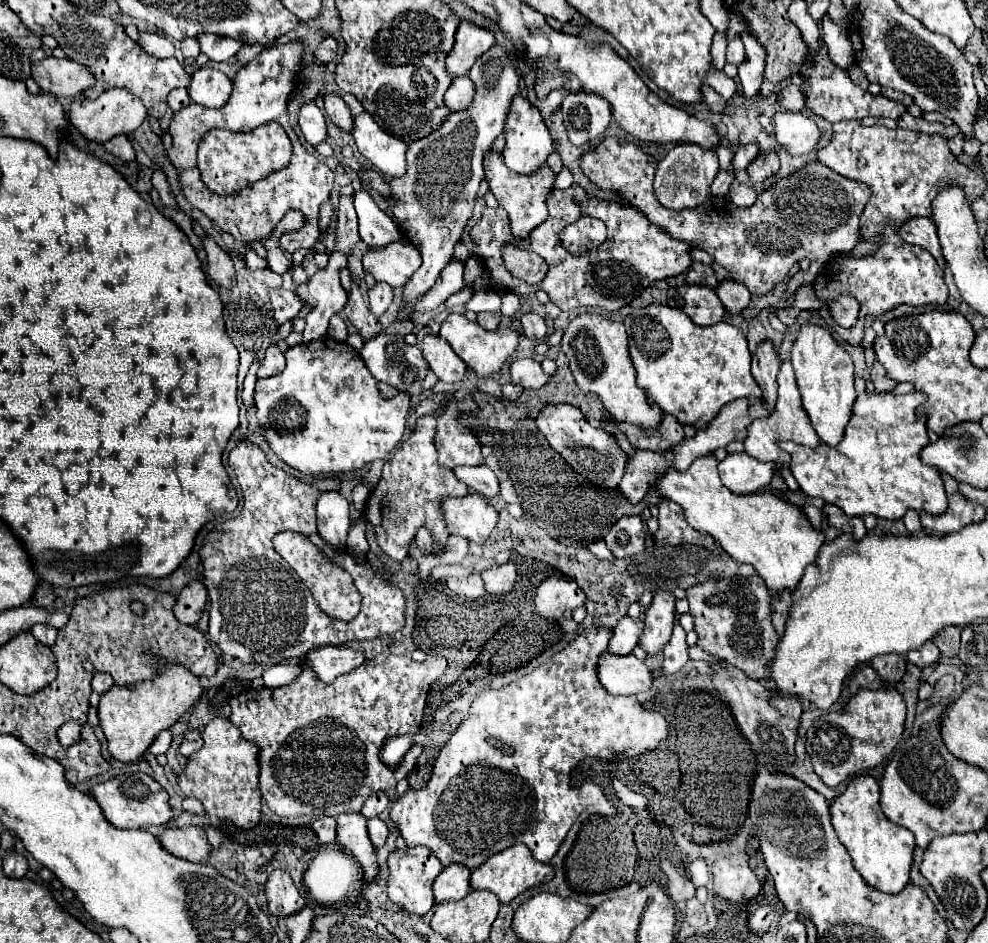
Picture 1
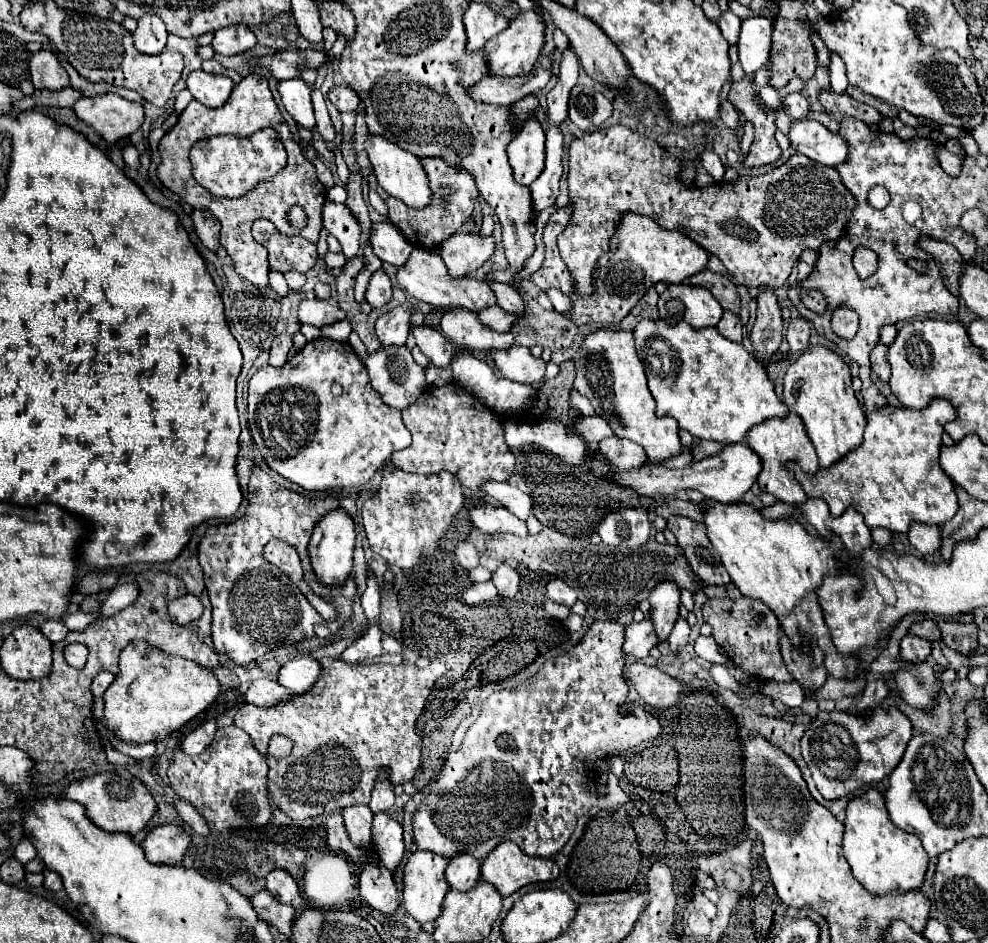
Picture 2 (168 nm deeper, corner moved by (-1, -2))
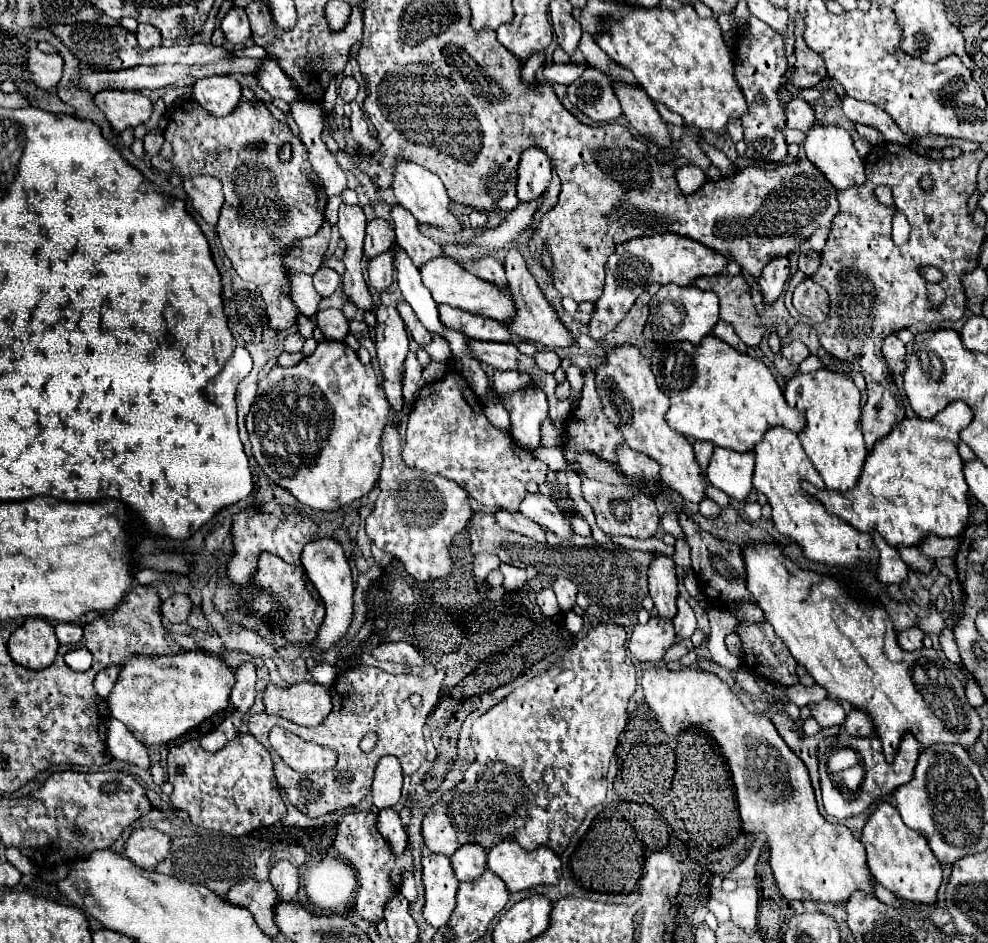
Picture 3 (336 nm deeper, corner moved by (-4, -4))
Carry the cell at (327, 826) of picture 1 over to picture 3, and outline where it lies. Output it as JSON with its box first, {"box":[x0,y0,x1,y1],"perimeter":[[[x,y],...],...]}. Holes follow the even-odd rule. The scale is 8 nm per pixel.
{"box":[334,810,414,922],"perimeter":[[[364,810],[364,812],[350,812],[350,814],[344,814],[340,820],[338,820],[338,828],[336,828],[336,838],[334,838],[334,850],[346,858],[356,874],[358,874],[358,894],[356,894],[356,910],[362,918],[370,920],[370,922],[380,922],[384,916],[382,916],[382,910],[384,910],[384,904],[386,900],[396,894],[400,890],[400,876],[402,872],[406,870],[414,870],[414,864],[412,864],[412,856],[410,856],[410,850],[406,848],[404,856],[394,856],[388,848],[388,844],[382,840],[380,832],[376,830],[376,814],[372,814],[370,810]]]}

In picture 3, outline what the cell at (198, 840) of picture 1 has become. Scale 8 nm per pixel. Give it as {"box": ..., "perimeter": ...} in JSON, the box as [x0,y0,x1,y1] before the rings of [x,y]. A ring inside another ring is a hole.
{"box":[124,828,170,870],"perimeter":[[[138,828],[126,844],[124,854],[140,868],[154,870],[170,852],[170,834],[158,828]]]}

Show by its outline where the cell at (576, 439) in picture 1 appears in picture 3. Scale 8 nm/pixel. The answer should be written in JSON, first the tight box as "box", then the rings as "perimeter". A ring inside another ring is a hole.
{"box":[616,444,660,484],"perimeter":[[[620,444],[616,448],[616,458],[622,472],[630,478],[640,478],[648,484],[652,484],[658,478],[658,472],[660,472],[658,464],[650,456],[630,450],[628,444]]]}

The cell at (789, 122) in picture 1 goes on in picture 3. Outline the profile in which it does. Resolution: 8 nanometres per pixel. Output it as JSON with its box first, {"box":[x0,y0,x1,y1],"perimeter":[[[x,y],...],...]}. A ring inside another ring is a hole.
{"box":[804,126,866,190],"perimeter":[[[812,126],[806,134],[806,142],[804,142],[804,150],[806,150],[806,158],[818,166],[818,170],[822,170],[822,174],[834,184],[834,188],[842,190],[848,186],[856,186],[862,184],[866,180],[864,174],[864,162],[858,156],[850,132],[846,132],[840,126]]]}

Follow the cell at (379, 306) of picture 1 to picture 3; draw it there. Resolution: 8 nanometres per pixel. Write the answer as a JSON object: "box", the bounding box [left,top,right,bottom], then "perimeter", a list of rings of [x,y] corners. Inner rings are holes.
{"box":[368,252,394,292],"perimeter":[[[384,252],[372,260],[368,260],[368,274],[370,274],[370,286],[378,292],[384,292],[392,286],[394,278],[394,266],[392,266],[392,252]]]}

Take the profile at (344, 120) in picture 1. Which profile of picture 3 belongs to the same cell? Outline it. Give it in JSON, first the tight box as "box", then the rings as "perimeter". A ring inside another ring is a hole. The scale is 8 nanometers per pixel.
{"box":[340,76,358,102],"perimeter":[[[346,76],[342,82],[340,82],[340,96],[344,102],[352,102],[358,94],[358,82],[352,78],[352,76]]]}

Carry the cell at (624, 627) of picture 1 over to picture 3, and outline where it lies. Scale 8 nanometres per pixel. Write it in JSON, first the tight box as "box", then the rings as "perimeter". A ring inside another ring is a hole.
{"box":[628,616,676,662],"perimeter":[[[652,616],[648,624],[638,624],[628,640],[628,650],[638,662],[660,662],[664,652],[676,642],[672,620]]]}

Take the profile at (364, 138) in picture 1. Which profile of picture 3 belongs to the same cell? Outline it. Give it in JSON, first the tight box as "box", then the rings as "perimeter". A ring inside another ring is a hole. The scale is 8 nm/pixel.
{"box":[392,160,460,232],"perimeter":[[[398,160],[394,166],[394,178],[392,178],[392,190],[396,194],[396,200],[400,206],[404,206],[408,212],[412,212],[412,216],[420,222],[420,224],[430,224],[430,226],[440,226],[448,232],[458,232],[460,230],[460,222],[458,218],[448,210],[450,198],[446,196],[446,188],[442,184],[442,180],[432,174],[430,170],[410,162],[410,160]]]}

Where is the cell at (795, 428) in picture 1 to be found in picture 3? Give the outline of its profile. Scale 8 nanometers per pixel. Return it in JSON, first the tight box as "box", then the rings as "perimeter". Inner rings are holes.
{"box":[754,426,878,566],"perimeter":[[[772,426],[764,434],[764,438],[756,444],[754,452],[756,452],[754,488],[768,496],[776,530],[782,536],[796,540],[796,544],[802,546],[806,558],[826,562],[826,564],[842,564],[842,566],[854,566],[858,560],[864,560],[864,562],[878,560],[878,552],[868,534],[854,530],[850,524],[846,524],[838,516],[830,516],[822,506],[822,502],[808,496],[800,488],[802,480],[810,480],[820,490],[824,490],[826,486],[818,470],[814,468],[814,464],[806,456],[796,432],[784,426]]]}

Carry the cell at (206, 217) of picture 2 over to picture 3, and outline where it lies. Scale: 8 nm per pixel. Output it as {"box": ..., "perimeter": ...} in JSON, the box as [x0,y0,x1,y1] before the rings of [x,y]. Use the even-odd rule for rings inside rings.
{"box":[184,176,224,228],"perimeter":[[[194,176],[190,180],[184,180],[184,190],[192,200],[194,210],[204,218],[204,222],[210,228],[216,228],[224,202],[220,180],[214,176]]]}

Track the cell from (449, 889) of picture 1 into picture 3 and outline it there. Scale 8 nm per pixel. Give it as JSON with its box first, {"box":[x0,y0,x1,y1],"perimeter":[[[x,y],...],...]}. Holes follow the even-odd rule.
{"box":[450,844,486,882],"perimeter":[[[464,844],[450,860],[458,882],[472,882],[486,870],[486,852],[478,844]]]}

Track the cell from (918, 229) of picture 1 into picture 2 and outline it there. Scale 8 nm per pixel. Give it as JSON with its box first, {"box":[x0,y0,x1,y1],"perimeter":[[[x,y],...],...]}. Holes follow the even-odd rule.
{"box":[921,238,967,296],"perimeter":[[[923,238],[921,248],[925,248],[929,254],[933,254],[933,258],[939,266],[943,284],[949,288],[949,292],[953,296],[959,296],[959,278],[961,278],[963,268],[967,266],[967,262],[959,256],[959,252],[951,244],[945,244],[945,242],[935,242],[931,238]]]}

